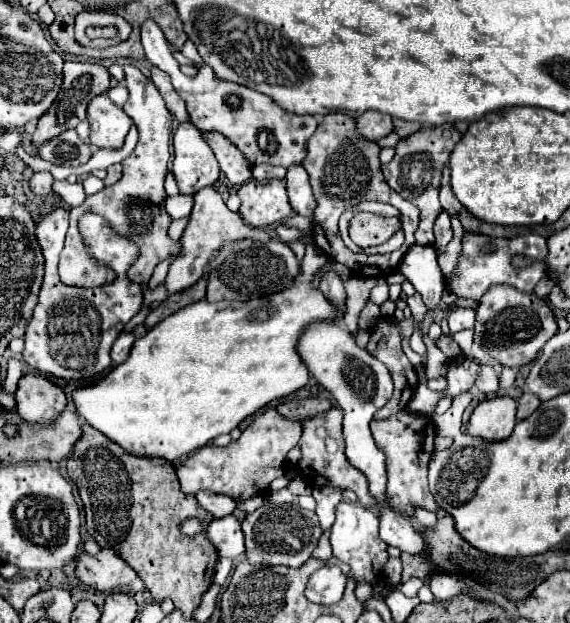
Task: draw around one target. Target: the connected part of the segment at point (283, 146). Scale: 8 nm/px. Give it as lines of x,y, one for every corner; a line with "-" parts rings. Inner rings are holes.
146,21
142,25
142,47
144,47
146,59
154,67
170,75
174,91
178,91
178,95
186,101
190,121
200,131
222,133
242,151
242,155
252,165
270,163
270,165
290,167
294,163
302,163
302,159
306,157
306,143
318,127
318,117
312,117
312,115
298,117
298,115
286,113
268,95
262,95
248,87
240,87
236,83
216,81
212,69
206,65
198,71
196,77
186,77
180,71
176,59
172,57
172,51
164,39
164,33
152,21

